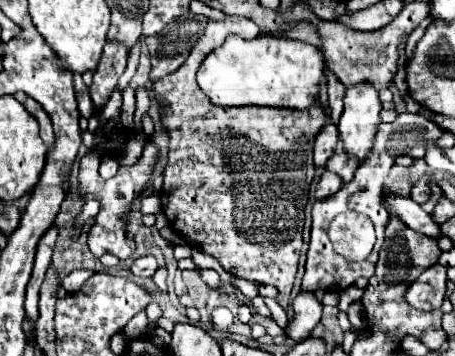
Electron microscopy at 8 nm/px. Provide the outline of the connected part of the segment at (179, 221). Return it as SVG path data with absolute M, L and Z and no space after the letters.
M227 17L223 23L209 21L203 37L193 47L187 63L183 63L175 73L153 83L153 91L159 99L167 103L165 107L165 127L169 129L169 163L163 171L163 193L161 209L173 231L179 231L191 245L201 247L205 253L213 255L221 267L233 277L243 277L259 285L275 285L279 289L279 305L287 309L287 301L293 289L299 251L301 251L301 229L303 229L303 209L305 203L289 203L277 199L281 183L289 183L289 171L293 171L293 191L309 191L313 181L313 139L317 131L327 123L325 109L319 101L305 111L289 111L277 107L217 107L201 93L195 81L197 67L203 63L209 51L221 47L227 35L241 35L243 39L257 37L257 25L251 19Z

